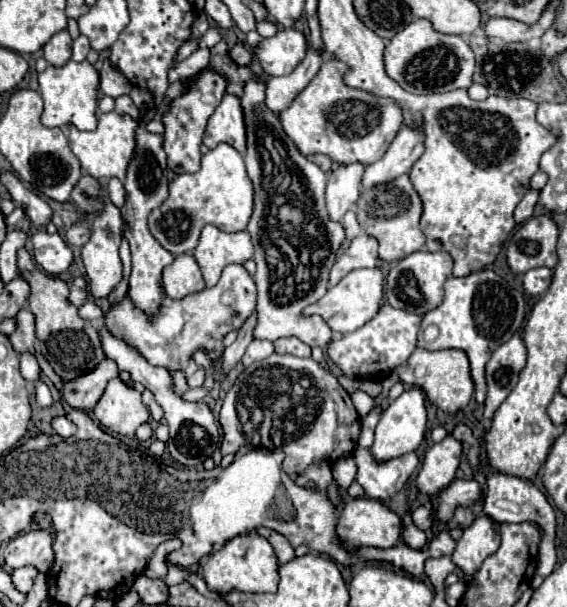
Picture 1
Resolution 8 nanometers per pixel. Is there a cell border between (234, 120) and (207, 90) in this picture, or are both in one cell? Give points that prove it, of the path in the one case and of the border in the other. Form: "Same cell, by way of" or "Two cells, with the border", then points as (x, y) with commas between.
Two cells, with the border (203, 143), (208, 119), (214, 114), (216, 107), (222, 102), (227, 92)

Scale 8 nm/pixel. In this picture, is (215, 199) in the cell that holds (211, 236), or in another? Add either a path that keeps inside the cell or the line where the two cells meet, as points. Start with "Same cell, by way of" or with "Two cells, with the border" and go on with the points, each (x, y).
Two cells, with the border (193, 252), (198, 244), (202, 229), (206, 225), (215, 225), (220, 231), (225, 231), (226, 233), (246, 230)

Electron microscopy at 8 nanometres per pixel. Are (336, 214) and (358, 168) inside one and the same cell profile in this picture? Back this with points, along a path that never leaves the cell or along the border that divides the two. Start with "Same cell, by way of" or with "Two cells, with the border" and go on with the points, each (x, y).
Same cell, by way of (335, 205)

